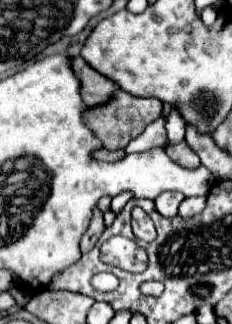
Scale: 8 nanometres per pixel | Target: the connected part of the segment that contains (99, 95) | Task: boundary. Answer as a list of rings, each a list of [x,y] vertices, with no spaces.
[[[81,57],[71,59],[71,69],[81,83],[79,91],[81,91],[87,107],[105,103],[111,97],[111,93],[117,89],[117,85],[113,81],[109,81],[107,77],[99,75],[95,69],[91,69]]]

